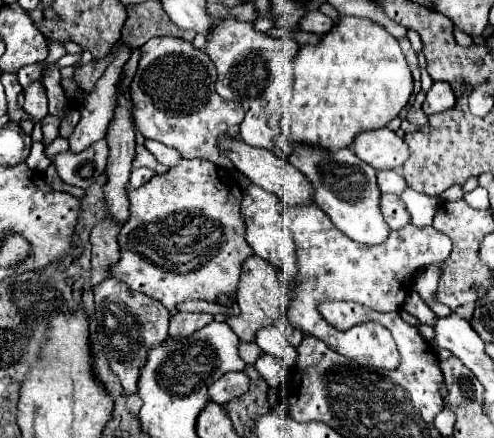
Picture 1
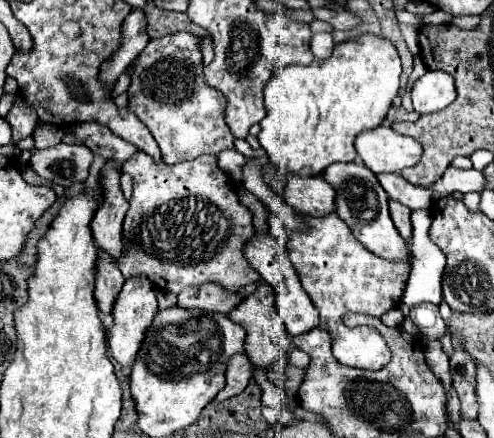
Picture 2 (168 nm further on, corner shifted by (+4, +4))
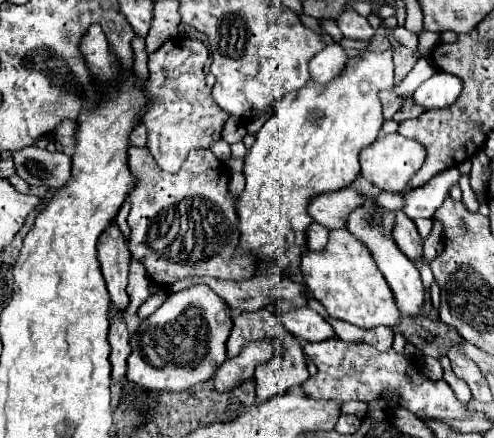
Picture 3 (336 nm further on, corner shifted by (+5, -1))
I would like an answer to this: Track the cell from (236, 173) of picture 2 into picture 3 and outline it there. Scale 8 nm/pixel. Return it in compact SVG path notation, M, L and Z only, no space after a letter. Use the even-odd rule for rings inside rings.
M221 140L221 142L217 142L217 144L213 144L211 148L209 148L221 162L227 162L229 158L231 158L231 148L229 148L229 144L225 142L225 140Z

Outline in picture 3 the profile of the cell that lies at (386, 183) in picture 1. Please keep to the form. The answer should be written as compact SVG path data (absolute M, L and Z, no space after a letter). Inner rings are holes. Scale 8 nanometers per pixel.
M449 168L443 170L441 174L437 174L433 180L429 180L425 186L421 188L409 188L403 192L403 212L415 220L415 218L433 218L435 210L445 202L445 198L449 196L449 190L453 184L459 184L461 180L461 172L457 168Z

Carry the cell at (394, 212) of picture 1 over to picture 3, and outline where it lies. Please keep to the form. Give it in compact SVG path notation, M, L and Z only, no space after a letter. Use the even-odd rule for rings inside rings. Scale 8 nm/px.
M401 210L395 212L395 226L393 226L391 236L393 236L395 244L399 246L399 250L413 262L417 260L417 254L423 254L423 242L419 238L419 232L417 232L413 220Z

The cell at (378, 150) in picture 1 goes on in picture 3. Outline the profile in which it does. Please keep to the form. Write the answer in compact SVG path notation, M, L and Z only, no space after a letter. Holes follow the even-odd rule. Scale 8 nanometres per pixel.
M381 134L373 144L369 144L359 154L361 162L361 176L369 180L373 186L387 190L387 192L401 192L407 188L407 182L413 178L413 174L423 166L425 162L425 148L423 144L417 144L411 138L405 138L401 134Z

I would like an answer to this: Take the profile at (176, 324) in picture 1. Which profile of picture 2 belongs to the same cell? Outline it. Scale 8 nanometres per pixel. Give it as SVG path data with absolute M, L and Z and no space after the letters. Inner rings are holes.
M202 285L202 287L190 287L184 289L178 295L180 307L198 307L204 311L218 311L228 315L238 303L242 301L240 293L228 293L228 289L222 289L222 285Z

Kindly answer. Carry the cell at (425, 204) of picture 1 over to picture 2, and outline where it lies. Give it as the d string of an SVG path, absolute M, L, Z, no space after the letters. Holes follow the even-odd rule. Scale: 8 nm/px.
M418 209L412 211L412 227L414 227L414 235L412 235L412 257L414 261L410 261L410 279L406 285L406 291L402 296L402 301L399 305L403 316L408 317L410 309L418 303L440 303L442 301L442 271L446 265L446 257L444 253L430 241L430 211L428 209Z

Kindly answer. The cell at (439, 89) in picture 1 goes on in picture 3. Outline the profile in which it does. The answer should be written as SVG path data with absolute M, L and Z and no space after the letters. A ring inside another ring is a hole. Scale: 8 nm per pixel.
M435 72L429 80L425 80L415 92L413 100L423 106L425 110L433 108L447 108L451 106L459 94L461 94L461 80L447 74L447 72Z

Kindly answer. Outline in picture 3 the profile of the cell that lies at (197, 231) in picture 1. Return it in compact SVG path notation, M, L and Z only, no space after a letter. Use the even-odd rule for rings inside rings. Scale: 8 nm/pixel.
M129 146L129 170L135 178L135 186L129 192L131 212L127 216L127 224L131 228L129 236L129 250L135 262L141 262L149 274L149 278L163 288L169 288L173 282L189 278L189 276L213 276L221 280L249 280L255 276L257 260L253 254L239 254L239 238L241 232L237 228L237 198L231 196L227 182L229 182L229 168L211 152L211 150L193 150L179 172L169 174L155 164L149 148Z

